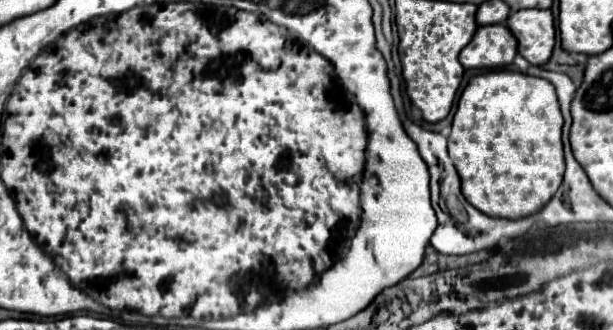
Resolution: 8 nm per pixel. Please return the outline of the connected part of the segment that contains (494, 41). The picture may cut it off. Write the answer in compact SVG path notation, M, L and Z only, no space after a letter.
M502 23L478 27L472 41L462 49L460 63L466 69L500 69L512 65L518 41Z

